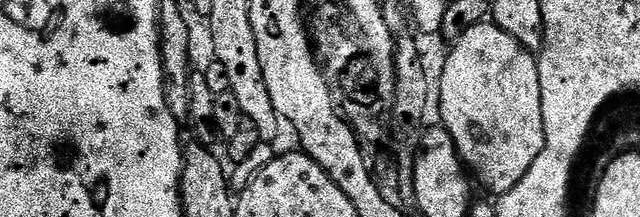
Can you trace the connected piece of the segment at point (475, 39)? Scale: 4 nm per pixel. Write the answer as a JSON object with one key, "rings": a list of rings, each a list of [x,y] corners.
{"rings":[[[481,21],[475,23],[473,27],[468,27],[466,33],[462,33],[459,39],[451,44],[452,52],[448,55],[448,60],[444,63],[444,72],[440,75],[440,119],[444,130],[450,133],[450,137],[456,146],[456,152],[460,154],[460,161],[465,168],[473,176],[474,174],[480,178],[480,183],[488,191],[493,191],[496,197],[505,195],[510,189],[514,189],[514,185],[518,185],[518,181],[522,181],[522,177],[526,177],[526,173],[530,169],[530,165],[534,165],[534,161],[538,157],[538,153],[542,153],[544,148],[544,122],[542,121],[542,89],[538,81],[538,69],[536,68],[538,59],[533,52],[528,51],[518,41],[510,37],[503,29],[496,26],[492,21]]]}

